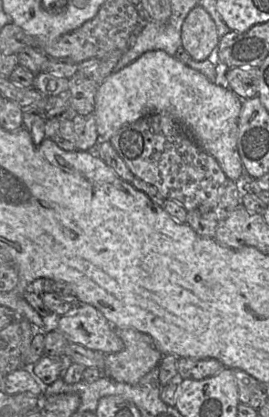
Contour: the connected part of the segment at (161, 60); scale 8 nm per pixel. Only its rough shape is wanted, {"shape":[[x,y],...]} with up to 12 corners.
{"shape":[[163,50],[98,86],[100,141],[172,118],[231,181],[243,100]]}

